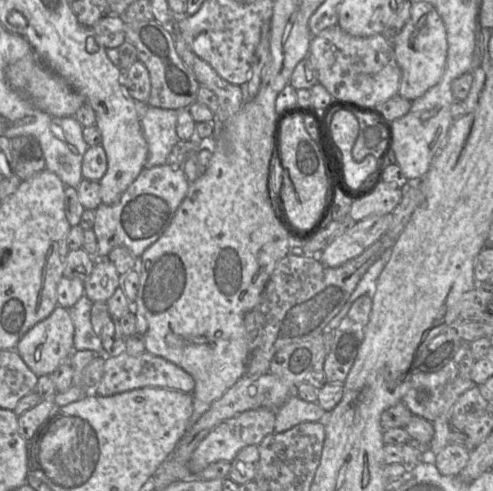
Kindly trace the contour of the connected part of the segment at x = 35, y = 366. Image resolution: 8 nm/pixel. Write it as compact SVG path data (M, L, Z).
M58 305L47 318L35 324L21 338L15 350L38 377L53 373L74 352L74 324L69 309Z

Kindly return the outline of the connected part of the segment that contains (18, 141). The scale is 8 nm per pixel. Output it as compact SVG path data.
M16 136L10 139L11 170L21 180L27 180L46 169L43 151L33 136Z

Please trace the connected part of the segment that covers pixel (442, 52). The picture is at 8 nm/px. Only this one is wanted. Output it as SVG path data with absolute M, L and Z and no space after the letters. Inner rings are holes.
M425 1L411 5L410 18L396 37L393 48L401 69L398 94L412 102L435 86L445 71L448 49L446 29L433 5Z

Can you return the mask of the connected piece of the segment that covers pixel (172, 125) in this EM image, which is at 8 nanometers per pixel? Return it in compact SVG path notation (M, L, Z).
M137 101L143 135L148 143L148 156L144 168L167 163L168 155L180 140L176 133L178 110L152 107Z

